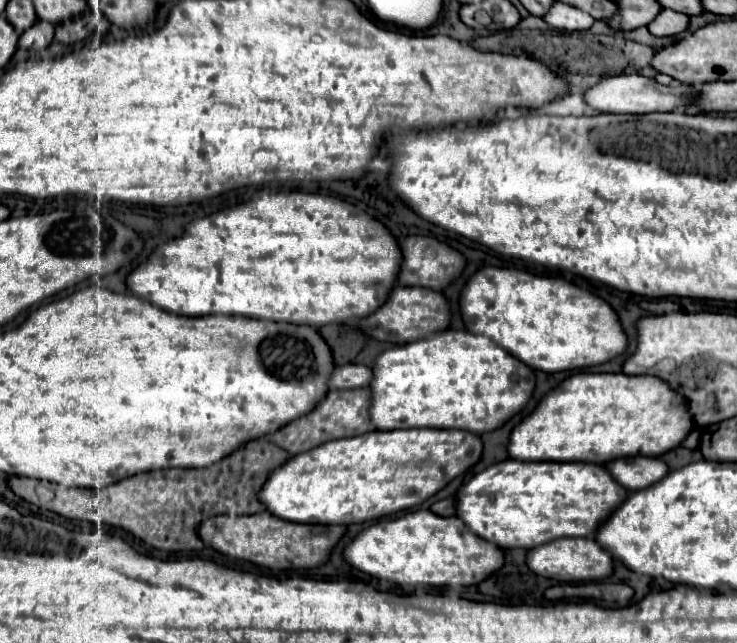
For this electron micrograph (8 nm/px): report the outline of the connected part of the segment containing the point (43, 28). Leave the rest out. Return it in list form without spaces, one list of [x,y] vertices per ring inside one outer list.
[[[37,21],[31,29],[27,29],[21,35],[19,47],[21,49],[33,49],[33,51],[45,51],[45,49],[49,49],[53,35],[55,35],[55,27],[51,23]]]

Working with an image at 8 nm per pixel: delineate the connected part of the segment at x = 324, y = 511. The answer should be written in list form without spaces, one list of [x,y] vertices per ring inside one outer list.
[[[395,429],[395,431],[371,431],[351,439],[337,439],[319,445],[307,453],[291,457],[285,465],[275,469],[269,481],[259,493],[259,501],[269,513],[285,521],[316,525],[351,525],[373,521],[385,515],[405,511],[421,505],[457,475],[473,467],[483,453],[483,441],[479,435],[459,429]]]

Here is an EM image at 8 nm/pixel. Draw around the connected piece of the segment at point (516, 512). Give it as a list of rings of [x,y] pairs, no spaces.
[[[507,459],[495,463],[469,479],[467,485],[459,487],[457,491],[457,517],[461,517],[467,527],[477,533],[479,537],[497,543],[503,549],[533,549],[535,545],[543,545],[547,541],[555,541],[559,537],[591,537],[595,535],[595,525],[623,497],[627,497],[627,489],[621,487],[607,467],[597,463],[555,463],[555,461],[519,461]]]

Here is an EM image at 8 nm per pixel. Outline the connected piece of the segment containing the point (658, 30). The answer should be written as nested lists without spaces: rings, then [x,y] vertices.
[[[663,9],[655,21],[649,23],[649,31],[655,37],[673,37],[689,27],[689,17],[671,9]]]

